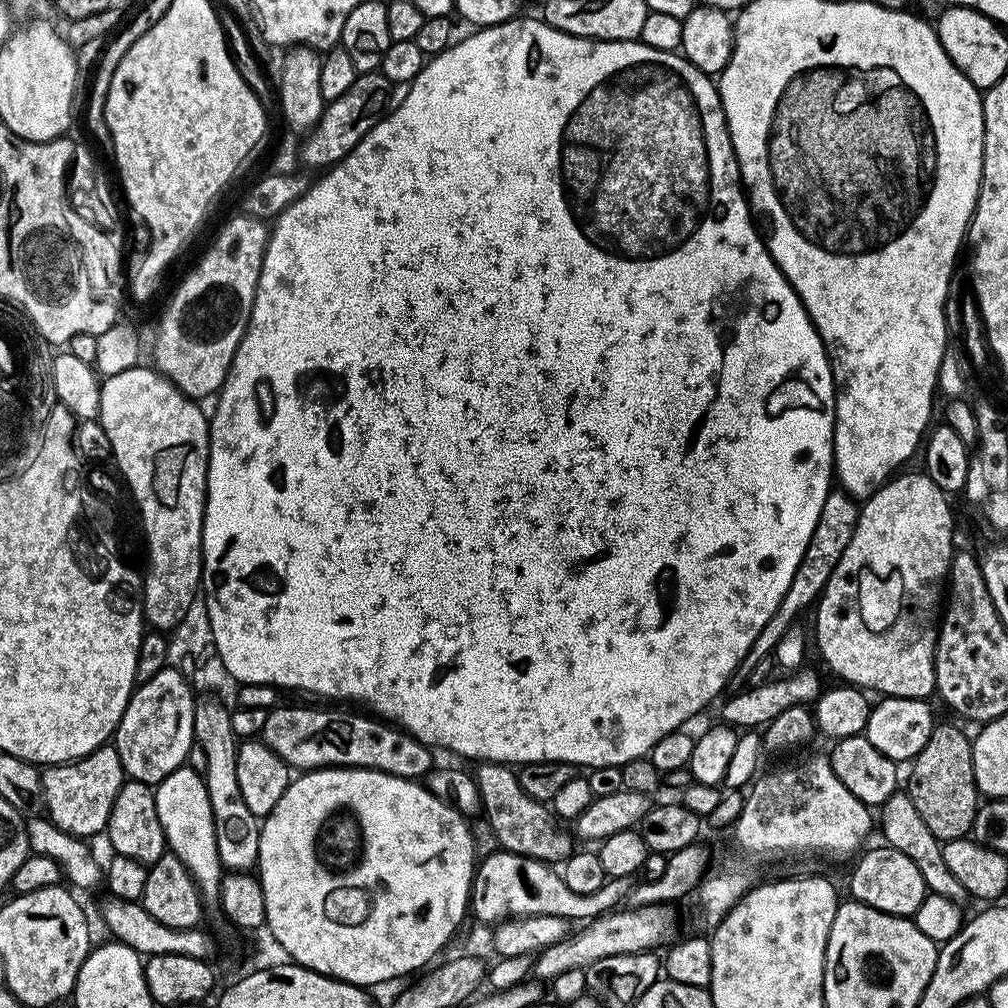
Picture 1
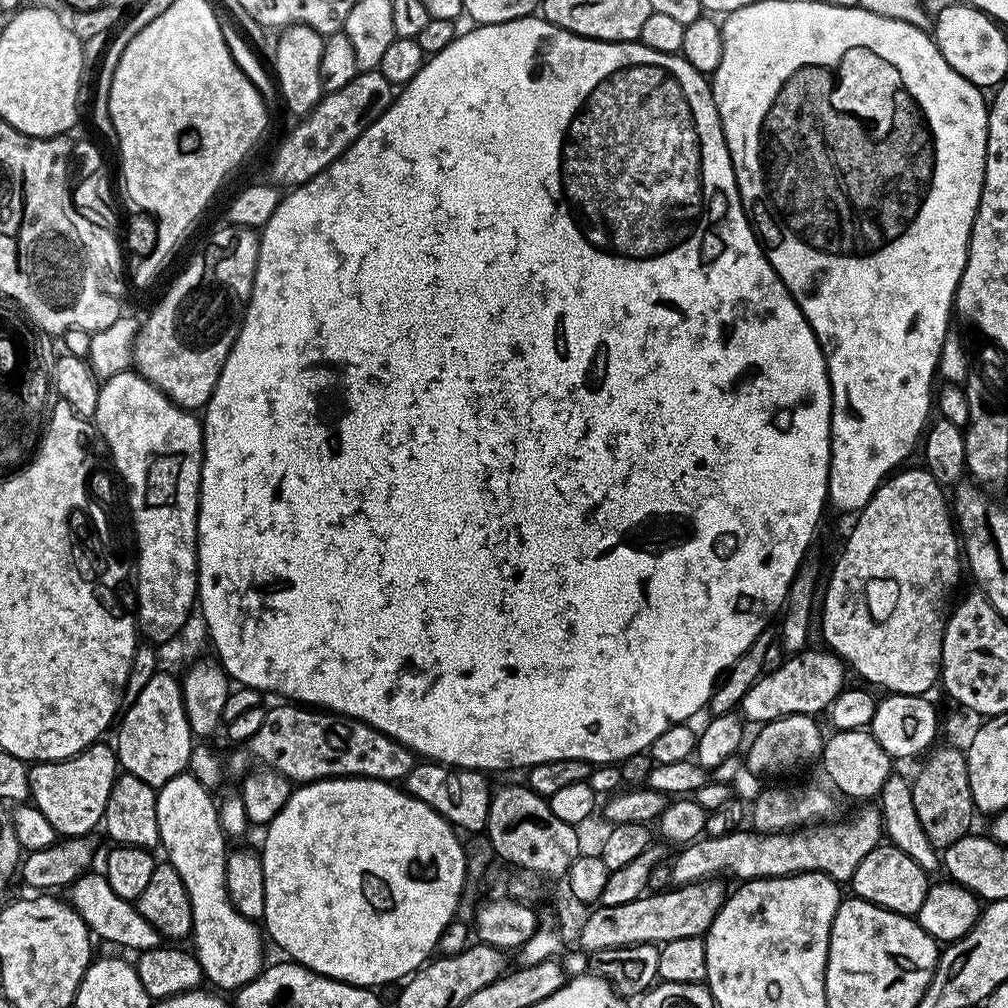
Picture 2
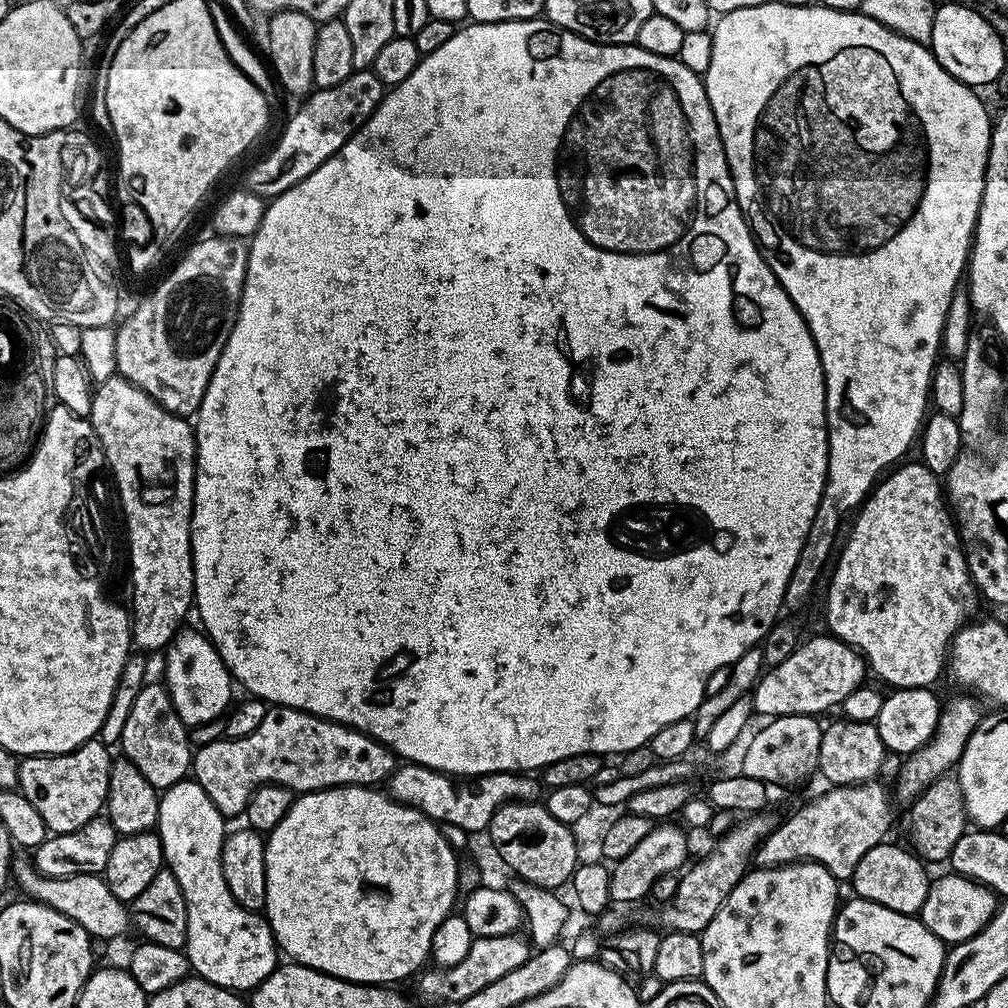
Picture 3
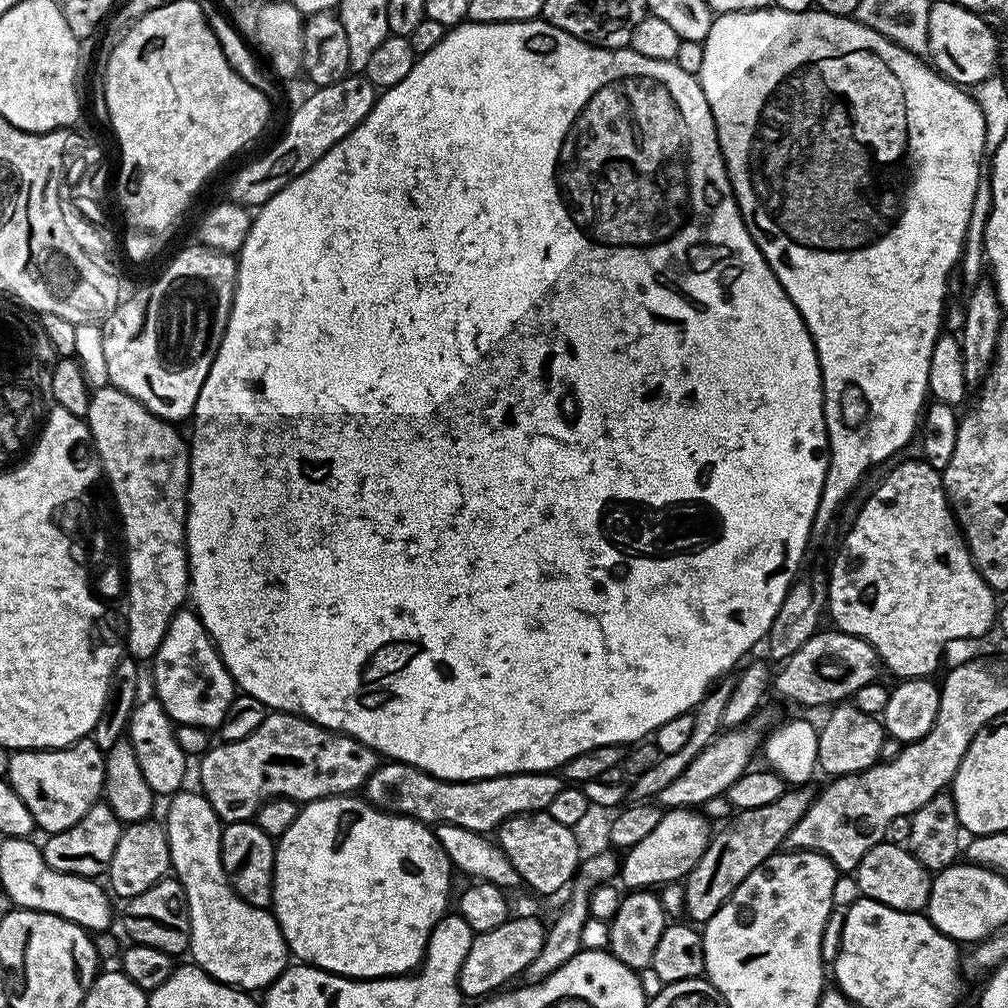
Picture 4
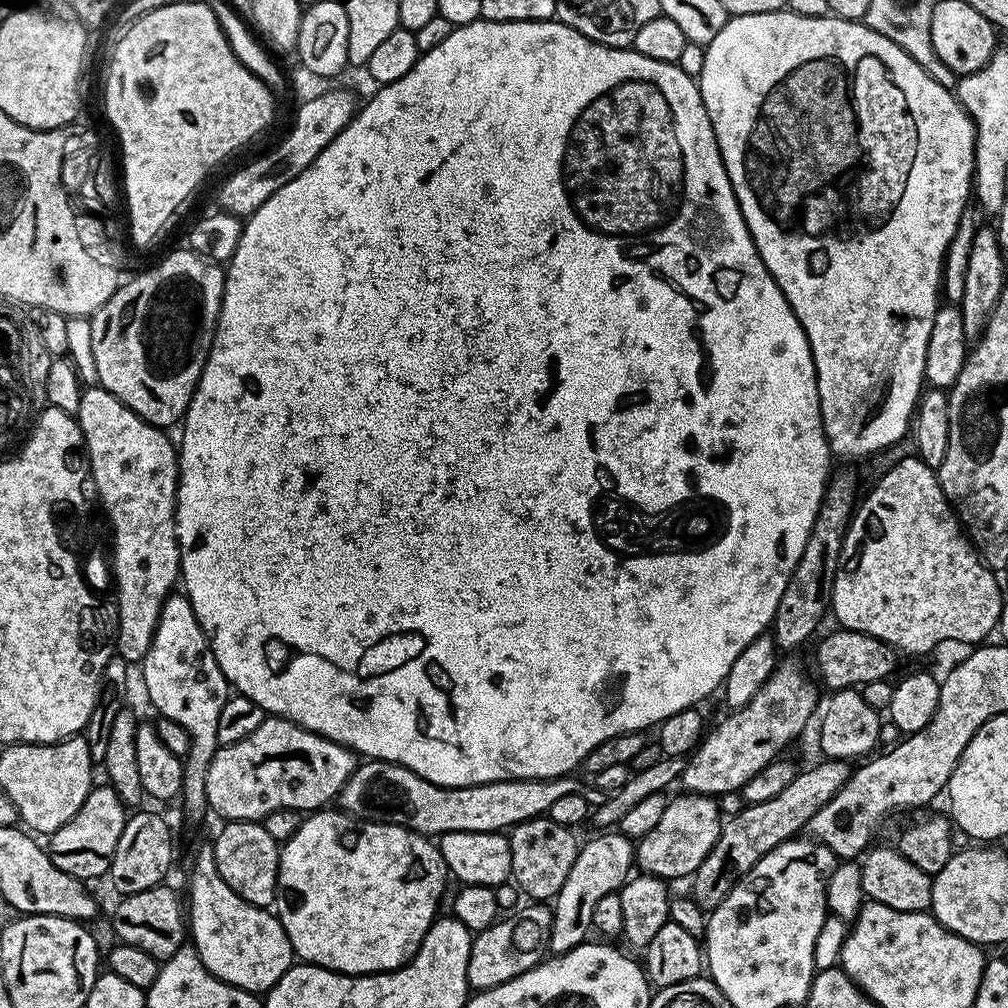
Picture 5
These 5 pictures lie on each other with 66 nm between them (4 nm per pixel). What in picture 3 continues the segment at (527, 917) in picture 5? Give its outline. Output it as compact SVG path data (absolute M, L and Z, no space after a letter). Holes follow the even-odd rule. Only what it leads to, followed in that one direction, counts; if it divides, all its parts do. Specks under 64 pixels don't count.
M511 932L498 938L475 937L470 951L466 954L466 958L462 958L462 962L449 964L443 970L436 970L440 972L424 970L419 973L420 996L424 1000L445 1000L452 1006L459 1006L463 1000L470 998L470 994L478 994L478 990L490 986L490 982L510 974L510 970L518 970L522 962L531 958L533 951L529 937L524 934Z

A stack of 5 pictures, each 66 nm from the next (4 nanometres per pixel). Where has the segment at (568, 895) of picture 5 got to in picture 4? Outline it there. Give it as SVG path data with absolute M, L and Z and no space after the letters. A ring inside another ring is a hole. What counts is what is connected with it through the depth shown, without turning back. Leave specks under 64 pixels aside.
M606 851L581 863L570 888L572 897L565 902L564 909L556 916L556 921L550 924L550 927L545 931L544 945L538 958L534 958L534 962L530 962L530 966L524 971L523 979L525 981L535 982L546 979L550 974L554 974L554 970L558 970L563 964L570 962L570 958L574 958L582 951L582 930L589 918L588 900L599 884L615 881L618 876L618 860L617 857L615 860L612 855L611 851Z

